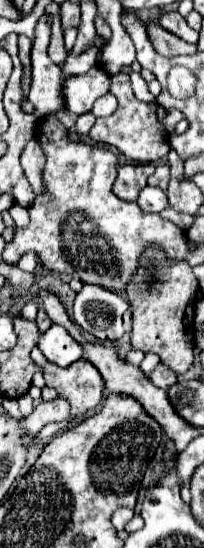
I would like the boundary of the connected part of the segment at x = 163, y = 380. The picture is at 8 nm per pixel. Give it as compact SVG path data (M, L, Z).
M159 364L153 372L151 372L151 382L155 384L155 386L159 386L159 388L163 388L163 390L167 390L169 386L173 386L175 382L177 382L177 374L173 372L173 370L169 370L167 366L163 366L163 364Z

